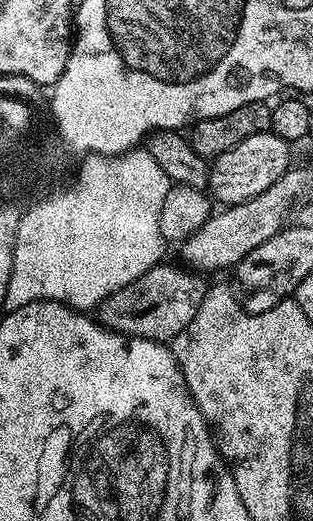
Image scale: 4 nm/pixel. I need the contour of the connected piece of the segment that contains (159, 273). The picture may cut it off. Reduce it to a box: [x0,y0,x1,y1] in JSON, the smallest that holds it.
[96,266,208,343]

